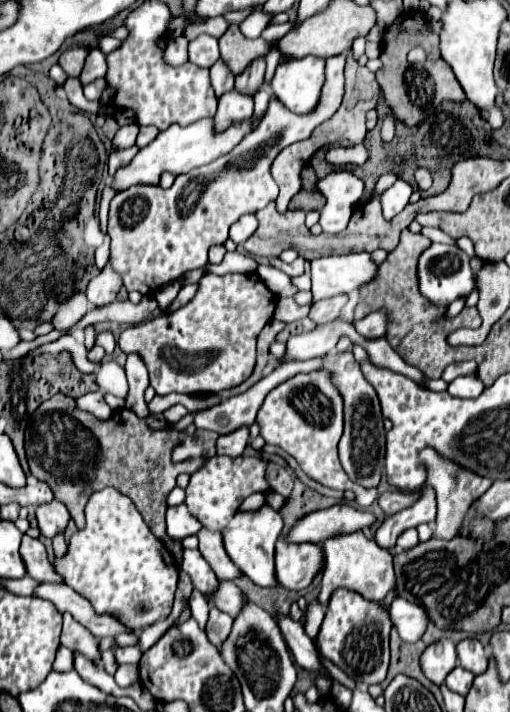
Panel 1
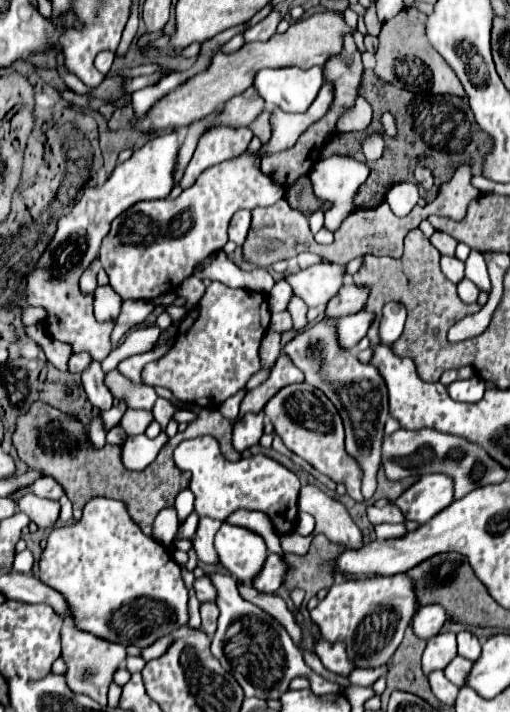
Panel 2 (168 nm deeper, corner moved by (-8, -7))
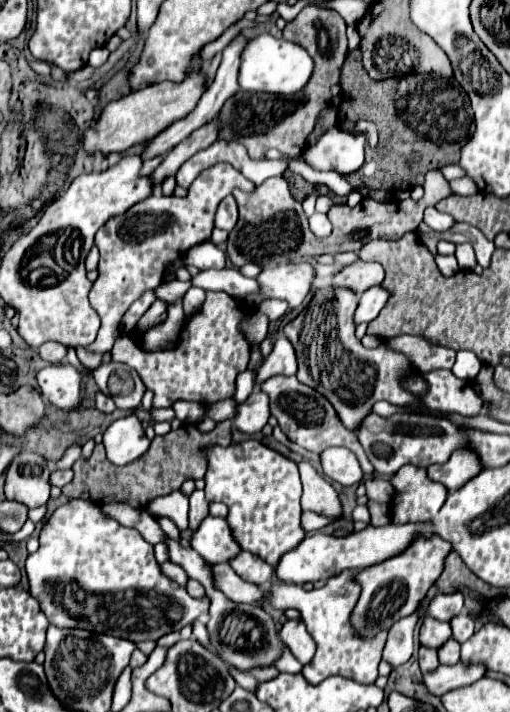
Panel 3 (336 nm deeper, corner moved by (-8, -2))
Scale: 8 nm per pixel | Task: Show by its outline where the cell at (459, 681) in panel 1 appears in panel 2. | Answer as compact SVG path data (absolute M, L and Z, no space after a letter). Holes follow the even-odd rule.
M455 657L447 667L445 667L445 677L451 681L451 683L455 683L457 687L463 687L465 685L465 677L467 677L467 673L471 671L471 661L469 659L463 659L463 657Z

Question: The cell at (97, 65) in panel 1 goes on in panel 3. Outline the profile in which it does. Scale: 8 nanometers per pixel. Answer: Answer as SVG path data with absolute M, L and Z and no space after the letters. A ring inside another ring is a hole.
M105 46L95 48L95 50L91 52L91 56L89 56L89 66L99 68L99 66L103 66L103 64L107 62L107 58L109 58L109 50L107 50Z

